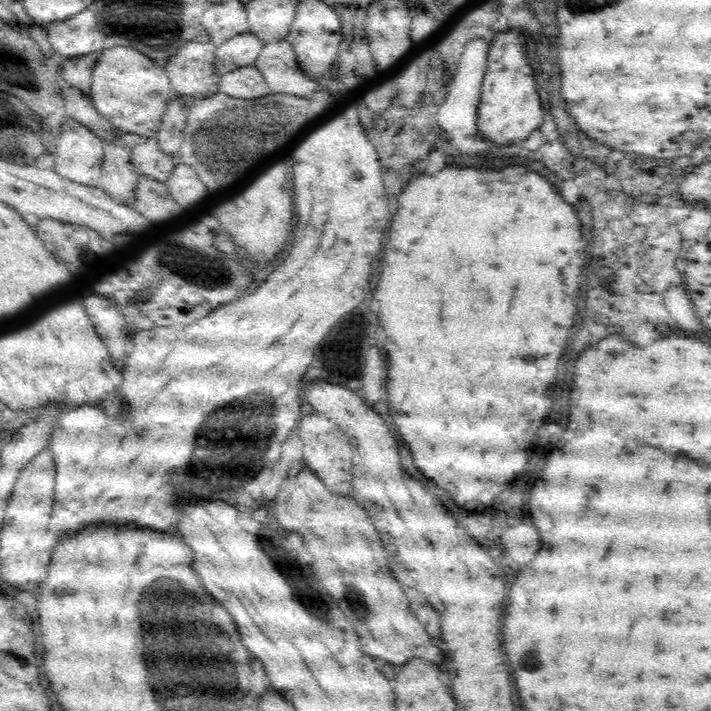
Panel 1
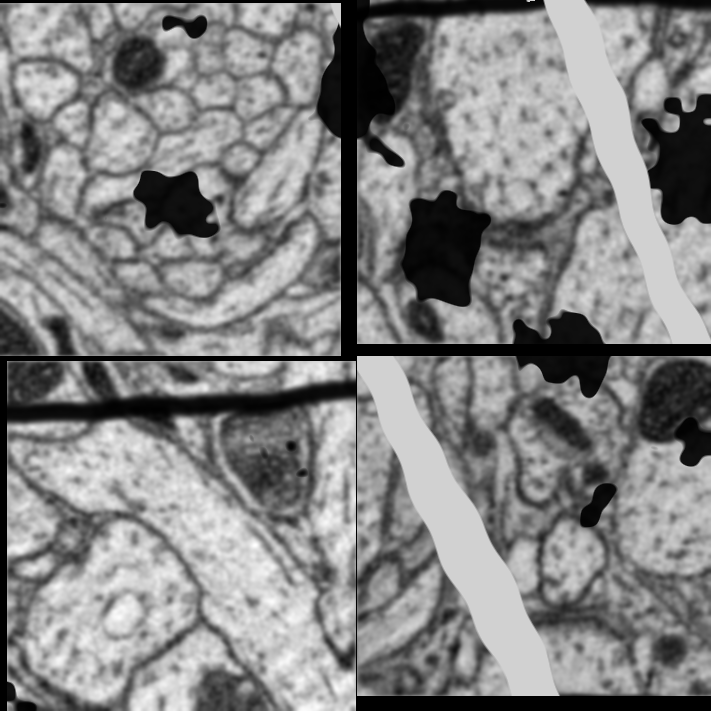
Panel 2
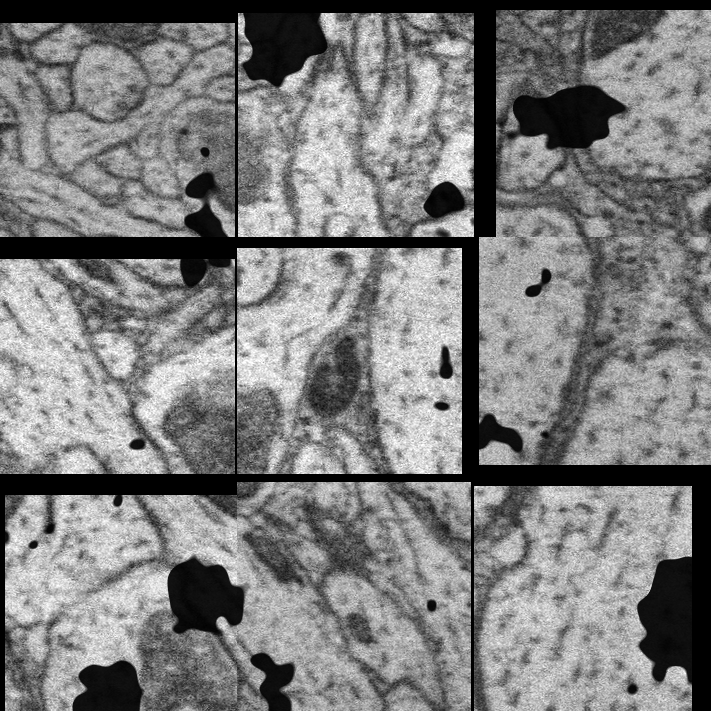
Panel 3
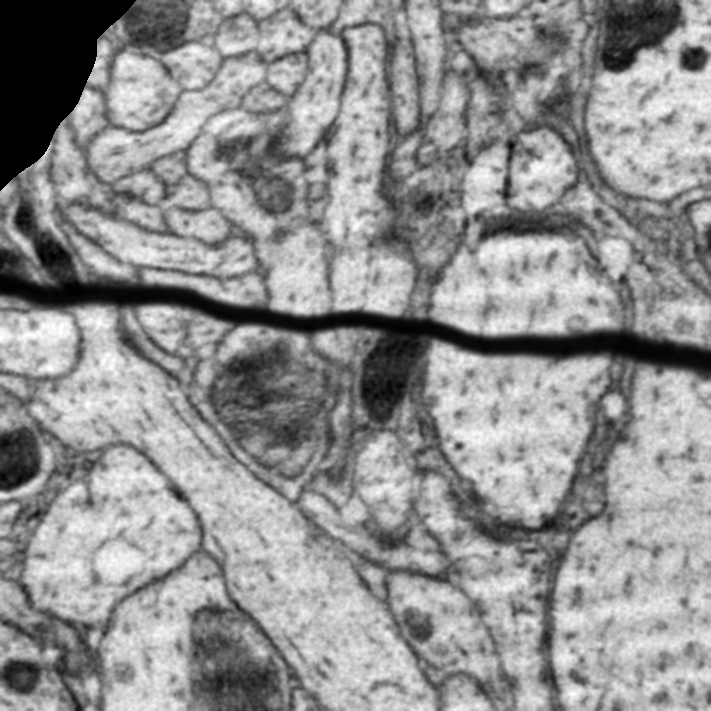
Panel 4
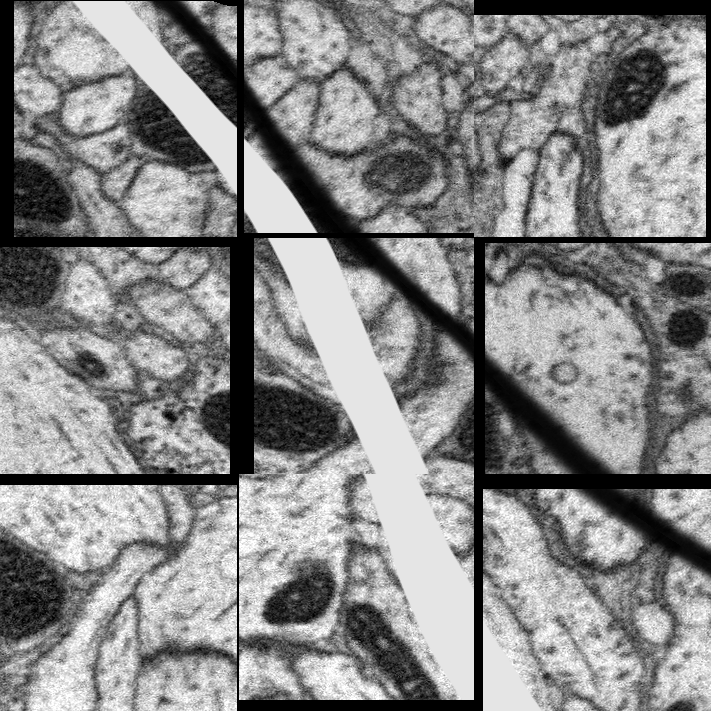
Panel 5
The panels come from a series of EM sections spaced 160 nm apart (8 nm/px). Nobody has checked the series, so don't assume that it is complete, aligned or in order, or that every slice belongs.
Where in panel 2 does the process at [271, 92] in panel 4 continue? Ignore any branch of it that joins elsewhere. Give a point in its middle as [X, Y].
[239, 161]

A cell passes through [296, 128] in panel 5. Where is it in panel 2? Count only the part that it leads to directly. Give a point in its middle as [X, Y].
[258, 95]

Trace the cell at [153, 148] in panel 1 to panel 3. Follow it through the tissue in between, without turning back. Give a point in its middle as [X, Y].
[119, 162]

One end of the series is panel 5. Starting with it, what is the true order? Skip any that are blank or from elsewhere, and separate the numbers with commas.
5, 1, 3, 4, 2

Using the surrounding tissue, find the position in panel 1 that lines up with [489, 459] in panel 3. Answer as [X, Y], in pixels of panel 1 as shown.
[464, 449]

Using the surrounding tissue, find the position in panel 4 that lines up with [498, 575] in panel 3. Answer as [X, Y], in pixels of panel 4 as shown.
[571, 559]

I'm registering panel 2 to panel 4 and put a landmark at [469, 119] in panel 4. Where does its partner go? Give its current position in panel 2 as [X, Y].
[507, 484]

